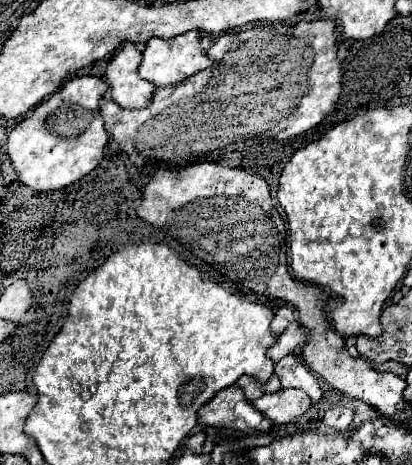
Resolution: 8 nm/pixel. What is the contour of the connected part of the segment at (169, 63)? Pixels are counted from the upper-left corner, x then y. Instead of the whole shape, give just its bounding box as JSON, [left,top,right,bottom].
[139,30,213,88]

